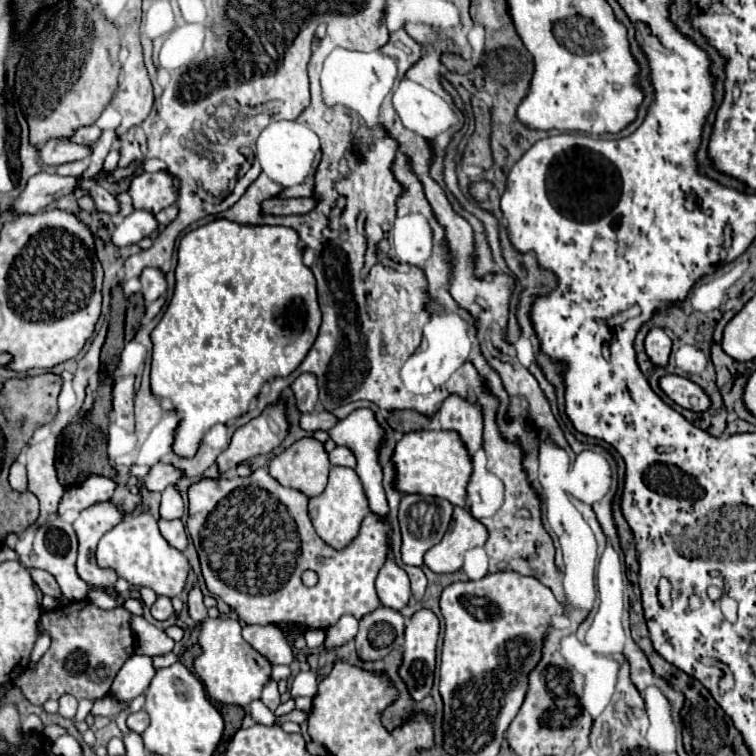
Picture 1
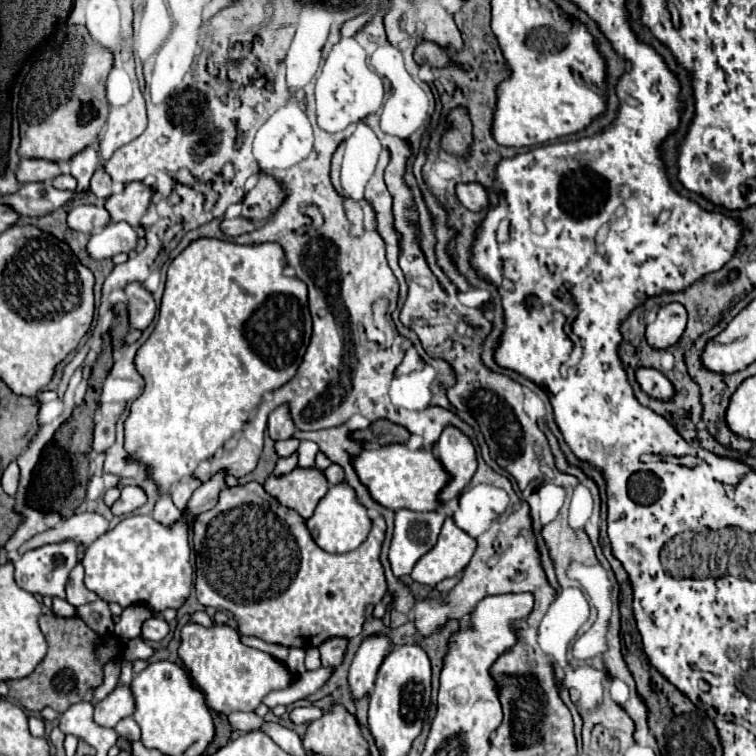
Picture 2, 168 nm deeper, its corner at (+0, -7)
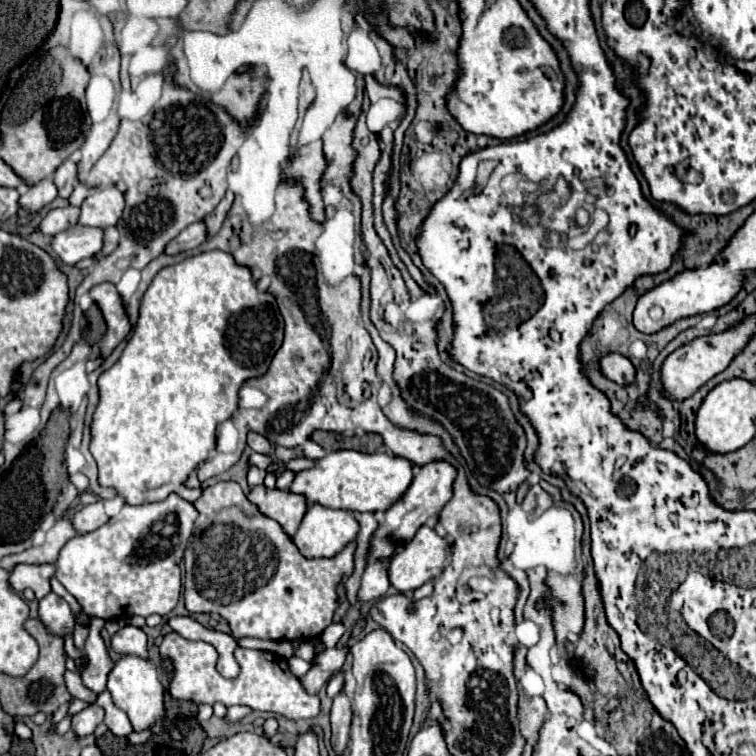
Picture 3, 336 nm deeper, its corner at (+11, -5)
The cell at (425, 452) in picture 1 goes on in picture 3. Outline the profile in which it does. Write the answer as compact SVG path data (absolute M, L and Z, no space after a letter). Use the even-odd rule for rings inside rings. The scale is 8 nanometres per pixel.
M358 450L330 452L318 460L310 470L296 474L290 490L304 494L308 504L322 504L328 508L358 510L358 512L386 512L396 504L412 484L412 464L406 458L378 450L374 454L362 454Z

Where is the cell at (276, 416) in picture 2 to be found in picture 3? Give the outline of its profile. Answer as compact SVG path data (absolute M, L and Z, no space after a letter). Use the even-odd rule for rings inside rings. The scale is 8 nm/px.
M248 432L248 446L252 446L254 452L266 454L266 452L270 452L272 444L270 444L270 440L266 436L262 436L258 432Z

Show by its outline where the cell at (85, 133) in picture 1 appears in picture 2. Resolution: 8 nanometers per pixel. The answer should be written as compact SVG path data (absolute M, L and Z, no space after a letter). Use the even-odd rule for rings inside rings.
M93 146L85 148L83 152L75 154L71 160L69 160L69 168L71 168L71 176L77 180L77 188L75 192L85 192L89 190L89 180L97 168L97 152Z

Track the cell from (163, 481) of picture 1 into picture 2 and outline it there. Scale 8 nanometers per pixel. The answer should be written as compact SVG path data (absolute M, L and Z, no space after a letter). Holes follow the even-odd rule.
M127 486L121 490L119 500L111 506L113 516L123 516L123 514L131 514L135 508L145 504L145 492L139 486Z

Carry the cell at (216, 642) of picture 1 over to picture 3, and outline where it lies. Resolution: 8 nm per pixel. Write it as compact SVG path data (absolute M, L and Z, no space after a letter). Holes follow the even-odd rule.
M170 632L164 636L160 644L160 654L174 662L176 670L170 682L170 694L178 700L190 700L196 704L210 704L210 706L216 702L222 702L224 706L246 704L252 710L276 712L290 720L312 718L320 712L318 696L312 696L302 688L300 680L290 672L288 662L278 654L240 648L240 656L236 654L236 660L242 672L236 680L226 680L218 674L216 670L218 652L208 642L192 642L192 640L182 638L176 632Z

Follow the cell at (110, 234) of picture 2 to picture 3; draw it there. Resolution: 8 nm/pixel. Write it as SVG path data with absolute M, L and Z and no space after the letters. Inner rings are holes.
M76 224L54 236L52 248L64 264L78 264L84 258L92 258L104 246L104 230Z

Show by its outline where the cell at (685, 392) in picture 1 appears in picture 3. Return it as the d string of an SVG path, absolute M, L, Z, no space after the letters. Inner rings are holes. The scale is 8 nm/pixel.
M608 354L608 356L604 356L604 360L600 360L600 366L602 366L604 376L614 380L616 384L628 386L628 384L632 384L636 380L636 368L622 354Z

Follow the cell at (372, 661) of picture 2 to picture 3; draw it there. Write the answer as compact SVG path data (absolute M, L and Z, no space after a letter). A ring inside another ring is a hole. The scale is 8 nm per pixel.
M340 690L340 694L334 698L330 722L332 722L332 746L338 754L344 754L352 722L352 708L344 690Z

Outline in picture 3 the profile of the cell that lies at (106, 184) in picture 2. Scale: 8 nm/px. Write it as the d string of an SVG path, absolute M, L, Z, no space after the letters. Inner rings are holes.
M78 184L76 188L74 188L74 192L72 192L72 196L70 196L70 204L72 206L80 206L84 200L86 200L86 196L90 194L90 188L86 186L86 184Z

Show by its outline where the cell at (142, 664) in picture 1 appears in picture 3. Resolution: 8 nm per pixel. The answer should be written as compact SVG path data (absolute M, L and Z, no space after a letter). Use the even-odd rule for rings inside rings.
M90 704L72 718L72 730L76 732L76 736L90 736L102 720L104 720L104 710L98 704Z

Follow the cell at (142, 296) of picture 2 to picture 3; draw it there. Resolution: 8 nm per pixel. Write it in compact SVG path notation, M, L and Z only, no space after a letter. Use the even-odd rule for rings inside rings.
M108 282L98 284L90 290L90 296L100 306L104 320L108 324L106 336L100 342L100 350L102 350L102 356L110 356L110 352L130 334L130 330L132 330L130 316L128 316L126 304L114 284L108 284Z

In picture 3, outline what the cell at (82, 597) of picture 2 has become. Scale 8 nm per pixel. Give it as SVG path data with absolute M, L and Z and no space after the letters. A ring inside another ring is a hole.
M54 592L46 594L40 600L38 614L40 614L40 620L44 620L44 626L56 636L64 636L66 632L74 630L74 618L72 618L68 602Z

